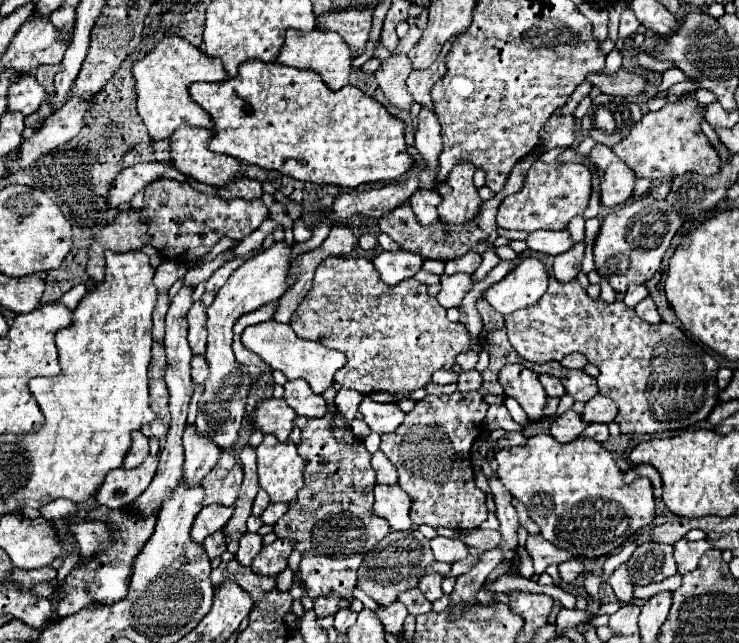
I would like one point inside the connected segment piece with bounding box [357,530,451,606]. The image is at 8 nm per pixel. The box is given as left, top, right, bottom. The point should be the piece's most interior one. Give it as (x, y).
(401, 559)

